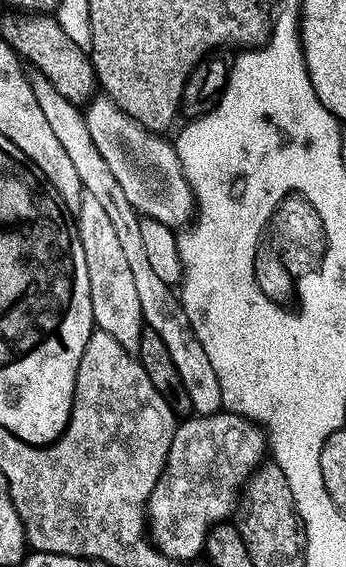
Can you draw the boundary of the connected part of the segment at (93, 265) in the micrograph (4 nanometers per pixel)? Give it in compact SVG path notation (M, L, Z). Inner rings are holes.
M84 194L81 209L77 212L77 226L81 249L85 249L85 265L89 269L95 327L109 333L109 337L117 337L125 350L138 352L145 324L141 313L141 300L137 298L137 288L133 282L133 272L129 269L125 252L121 250L119 238L105 208L91 195Z

